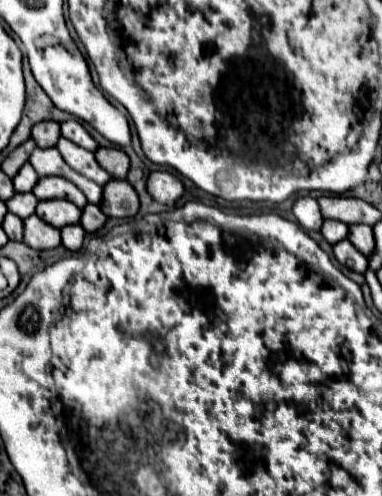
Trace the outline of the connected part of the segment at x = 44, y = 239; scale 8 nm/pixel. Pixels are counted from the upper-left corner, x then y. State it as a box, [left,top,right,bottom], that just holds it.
[24,215,60,249]

